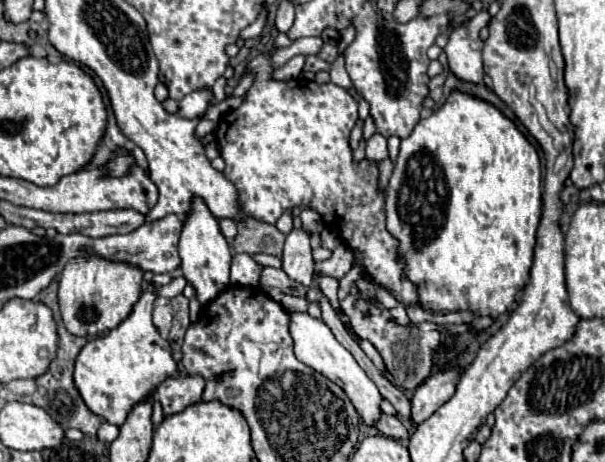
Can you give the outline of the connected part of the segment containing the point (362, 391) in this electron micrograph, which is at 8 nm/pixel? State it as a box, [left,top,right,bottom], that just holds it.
[290,313,382,425]

